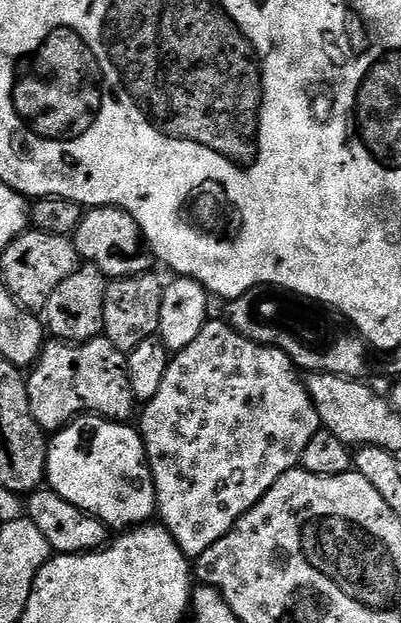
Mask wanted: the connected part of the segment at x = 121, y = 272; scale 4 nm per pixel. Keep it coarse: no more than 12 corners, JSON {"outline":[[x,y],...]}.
{"outline":[[86,210],[71,238],[109,281],[155,263],[135,217]]}

